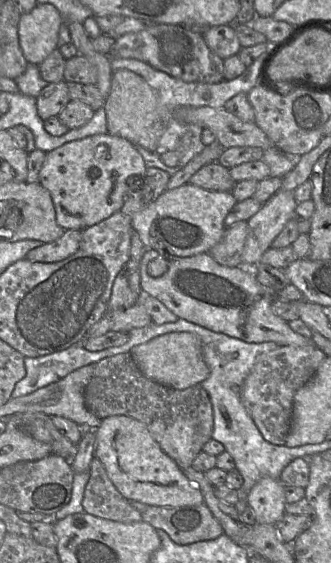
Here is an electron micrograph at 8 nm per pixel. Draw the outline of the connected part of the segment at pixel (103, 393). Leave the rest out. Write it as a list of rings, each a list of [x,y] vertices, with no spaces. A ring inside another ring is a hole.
[[[130,353],[101,359],[84,390],[84,402],[99,419],[124,415],[143,422],[153,439],[179,467],[191,467],[204,444],[212,438],[214,415],[208,392],[200,385],[173,389],[161,385],[140,371]]]

